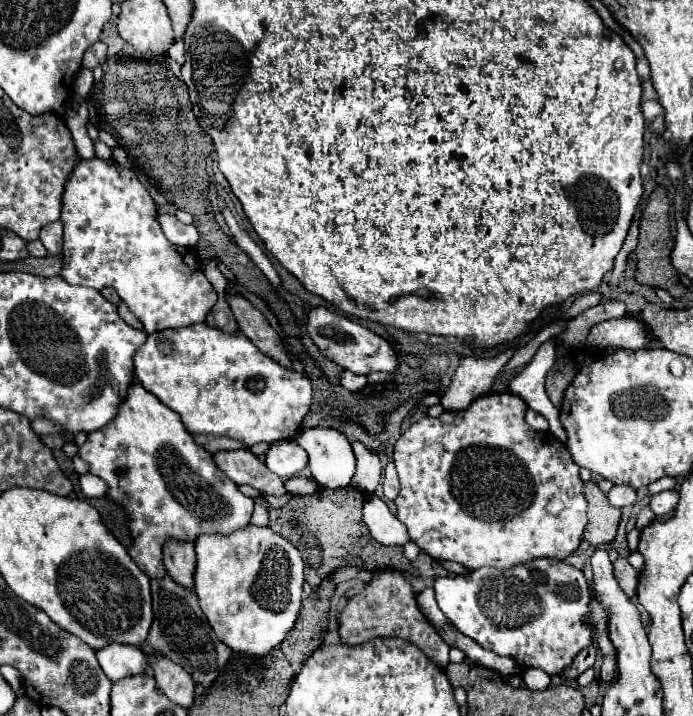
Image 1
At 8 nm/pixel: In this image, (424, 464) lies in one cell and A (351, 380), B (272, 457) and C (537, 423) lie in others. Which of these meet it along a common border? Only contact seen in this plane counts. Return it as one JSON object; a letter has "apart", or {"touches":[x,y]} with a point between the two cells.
{"A":"apart","B":"apart","C":{"touches":[530,425]}}

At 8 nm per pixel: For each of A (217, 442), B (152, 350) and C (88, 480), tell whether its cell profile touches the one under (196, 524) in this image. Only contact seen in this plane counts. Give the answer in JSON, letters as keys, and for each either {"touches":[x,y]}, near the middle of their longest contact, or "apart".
{"A":{"touches":[201,446]},"B":{"touches":[165,405]},"C":{"touches":[101,479]}}

